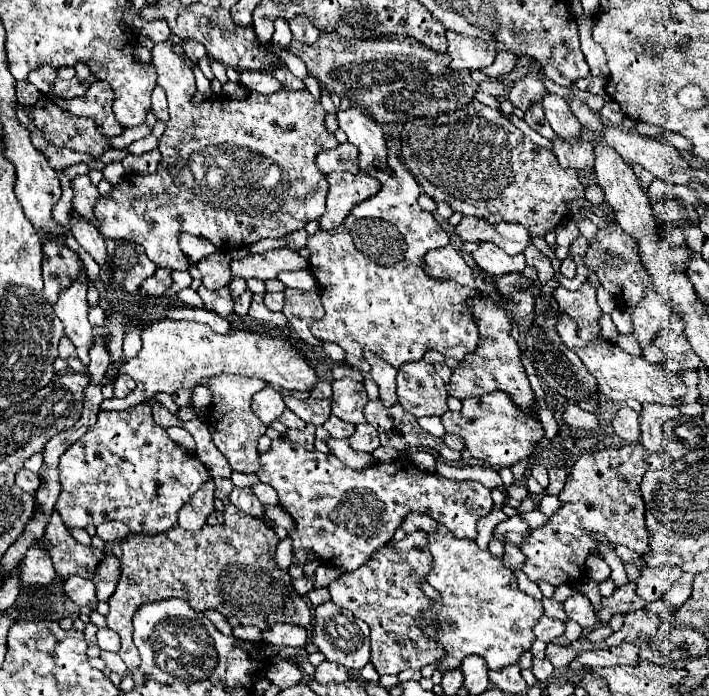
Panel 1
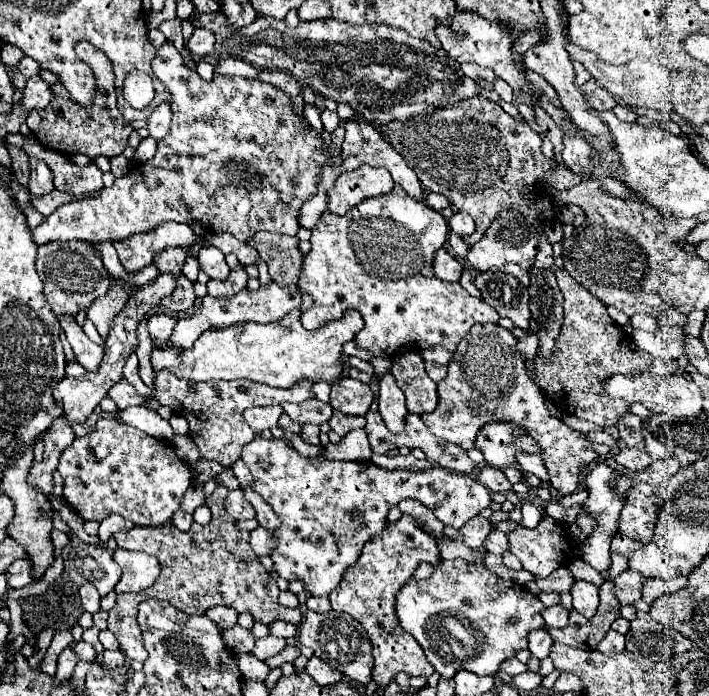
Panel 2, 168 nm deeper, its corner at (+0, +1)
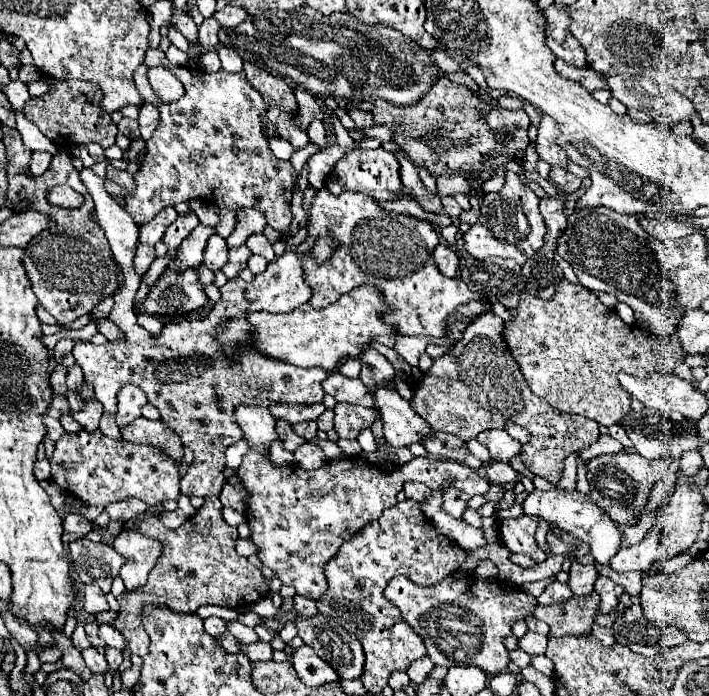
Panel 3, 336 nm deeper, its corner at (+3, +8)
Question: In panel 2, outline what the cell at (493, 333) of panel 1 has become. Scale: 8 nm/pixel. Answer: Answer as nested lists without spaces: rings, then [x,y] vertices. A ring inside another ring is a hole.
[[[475,324],[471,328],[457,345],[457,351],[447,365],[447,377],[437,383],[437,393],[437,409],[431,415],[421,415],[423,423],[437,437],[443,437],[445,441],[469,451],[475,447],[479,429],[489,423],[503,421],[523,425],[529,429],[529,435],[533,435],[541,449],[549,483],[561,495],[571,495],[577,491],[581,463],[593,463],[599,459],[583,433],[569,429],[561,419],[549,413],[543,393],[527,377],[523,357],[517,349],[517,339],[511,331],[499,327],[499,324]]]

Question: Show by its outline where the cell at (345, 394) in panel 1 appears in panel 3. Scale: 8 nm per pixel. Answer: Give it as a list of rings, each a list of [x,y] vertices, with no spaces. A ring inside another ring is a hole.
[[[330,372],[328,378],[322,382],[322,388],[326,394],[334,396],[336,402],[348,402],[348,404],[360,404],[364,408],[374,408],[374,396],[360,378],[352,380],[342,376],[340,372]]]

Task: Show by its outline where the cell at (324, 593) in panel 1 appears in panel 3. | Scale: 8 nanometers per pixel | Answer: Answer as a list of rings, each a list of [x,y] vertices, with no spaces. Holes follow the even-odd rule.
[[[294,596],[294,610],[296,614],[300,616],[314,616],[318,610],[316,610],[316,600],[312,598],[304,598],[304,596]]]

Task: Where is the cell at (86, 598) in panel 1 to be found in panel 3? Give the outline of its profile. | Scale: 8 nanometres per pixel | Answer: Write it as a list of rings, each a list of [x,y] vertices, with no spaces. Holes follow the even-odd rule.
[[[86,584],[86,590],[84,590],[84,610],[90,612],[90,614],[98,614],[98,612],[108,610],[104,592],[96,584]]]

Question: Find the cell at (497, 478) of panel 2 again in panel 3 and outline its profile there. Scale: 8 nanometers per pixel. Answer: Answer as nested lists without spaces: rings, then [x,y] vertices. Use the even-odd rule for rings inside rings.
[[[488,462],[486,480],[490,484],[498,484],[498,486],[508,484],[508,482],[518,482],[518,472],[506,462]]]

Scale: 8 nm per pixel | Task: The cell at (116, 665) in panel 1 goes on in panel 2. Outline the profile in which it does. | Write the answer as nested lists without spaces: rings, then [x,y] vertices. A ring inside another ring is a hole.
[[[105,651],[103,661],[107,663],[107,667],[121,667],[125,663],[125,655],[121,651]]]

